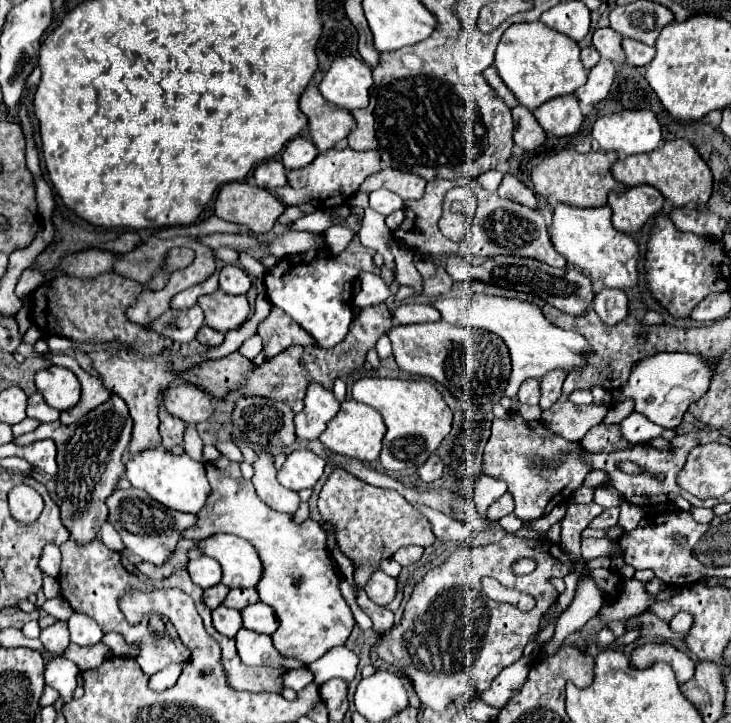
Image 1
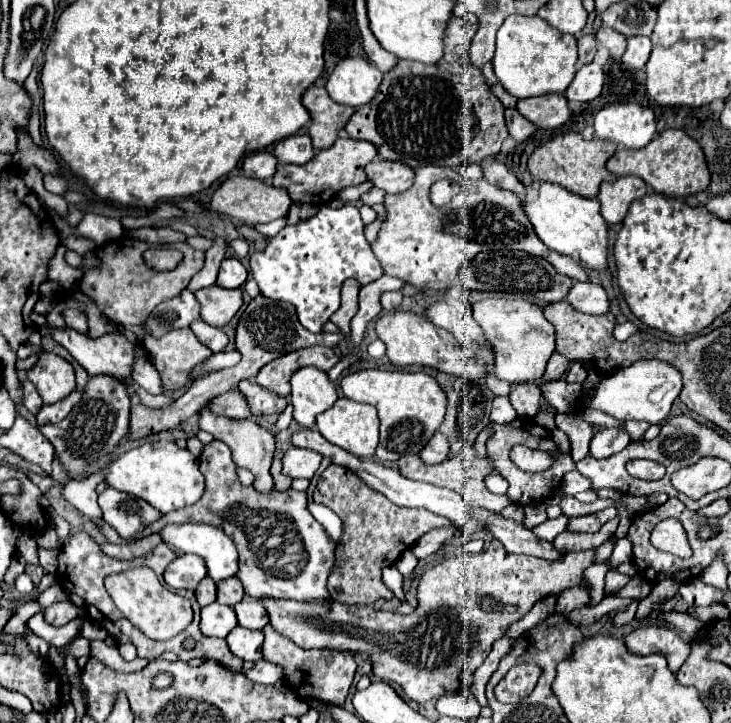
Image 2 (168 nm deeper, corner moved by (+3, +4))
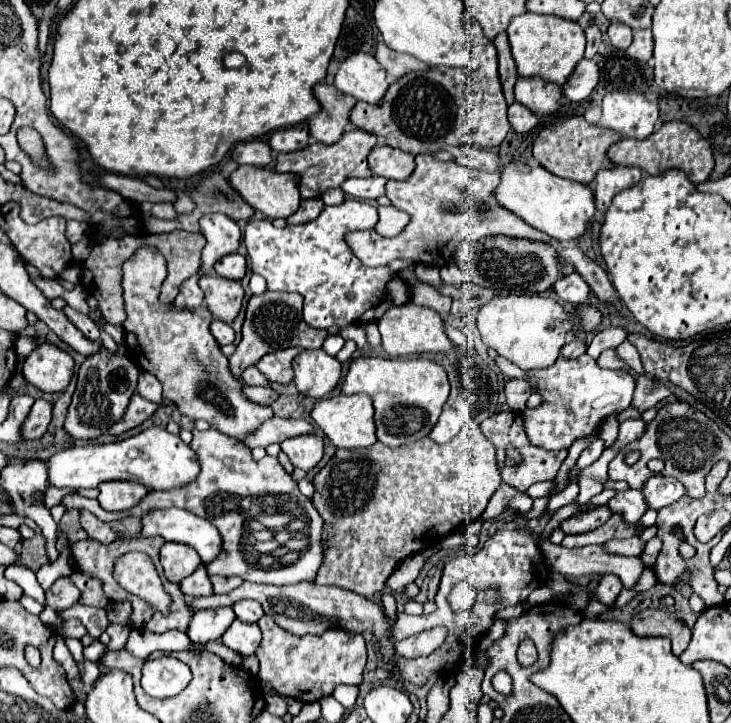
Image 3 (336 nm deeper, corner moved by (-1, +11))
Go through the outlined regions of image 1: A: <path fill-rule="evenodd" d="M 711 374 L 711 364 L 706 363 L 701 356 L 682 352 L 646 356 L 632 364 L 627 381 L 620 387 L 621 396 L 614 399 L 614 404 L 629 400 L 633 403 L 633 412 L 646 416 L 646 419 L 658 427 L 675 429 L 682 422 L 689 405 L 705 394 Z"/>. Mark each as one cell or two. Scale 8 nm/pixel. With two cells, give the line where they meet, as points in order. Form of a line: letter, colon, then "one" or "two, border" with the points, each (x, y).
A: one

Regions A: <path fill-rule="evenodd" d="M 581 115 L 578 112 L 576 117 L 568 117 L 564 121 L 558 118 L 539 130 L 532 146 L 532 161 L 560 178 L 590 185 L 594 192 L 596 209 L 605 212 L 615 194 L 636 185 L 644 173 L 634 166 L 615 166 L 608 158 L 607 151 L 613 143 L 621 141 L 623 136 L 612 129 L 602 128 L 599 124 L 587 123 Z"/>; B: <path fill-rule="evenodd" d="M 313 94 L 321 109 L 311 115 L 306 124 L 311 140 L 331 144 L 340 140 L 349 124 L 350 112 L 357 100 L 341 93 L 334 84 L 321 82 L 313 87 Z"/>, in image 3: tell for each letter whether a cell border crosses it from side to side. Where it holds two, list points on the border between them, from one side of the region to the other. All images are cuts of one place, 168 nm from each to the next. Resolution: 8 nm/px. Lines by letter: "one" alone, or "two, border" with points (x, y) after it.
A: two, border (614, 166), (601, 169), (589, 184)
B: one

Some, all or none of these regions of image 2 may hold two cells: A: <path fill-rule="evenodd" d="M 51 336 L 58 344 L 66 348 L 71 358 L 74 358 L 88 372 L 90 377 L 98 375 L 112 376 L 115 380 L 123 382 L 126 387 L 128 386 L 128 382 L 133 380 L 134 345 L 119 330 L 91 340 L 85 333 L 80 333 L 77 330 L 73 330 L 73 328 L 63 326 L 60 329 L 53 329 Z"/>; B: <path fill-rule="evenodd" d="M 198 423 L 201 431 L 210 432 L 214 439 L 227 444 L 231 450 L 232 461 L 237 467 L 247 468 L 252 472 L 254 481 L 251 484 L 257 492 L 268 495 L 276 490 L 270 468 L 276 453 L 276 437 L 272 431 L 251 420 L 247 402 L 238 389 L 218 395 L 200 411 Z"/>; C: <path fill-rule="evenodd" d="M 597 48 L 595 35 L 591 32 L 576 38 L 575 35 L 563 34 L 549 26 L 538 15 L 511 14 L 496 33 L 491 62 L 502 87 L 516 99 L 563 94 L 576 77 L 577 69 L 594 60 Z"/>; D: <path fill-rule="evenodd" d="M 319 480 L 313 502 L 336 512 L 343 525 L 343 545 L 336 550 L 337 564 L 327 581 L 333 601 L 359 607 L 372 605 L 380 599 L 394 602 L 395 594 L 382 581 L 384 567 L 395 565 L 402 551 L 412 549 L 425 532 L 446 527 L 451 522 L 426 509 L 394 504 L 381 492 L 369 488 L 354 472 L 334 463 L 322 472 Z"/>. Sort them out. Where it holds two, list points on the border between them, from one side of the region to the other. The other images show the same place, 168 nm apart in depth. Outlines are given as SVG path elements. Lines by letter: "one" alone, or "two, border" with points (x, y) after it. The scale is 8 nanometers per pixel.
A: one
B: two, border (206, 405), (213, 413), (218, 415), (246, 419)
C: two, border (577, 38), (576, 65), (578, 67)
D: one

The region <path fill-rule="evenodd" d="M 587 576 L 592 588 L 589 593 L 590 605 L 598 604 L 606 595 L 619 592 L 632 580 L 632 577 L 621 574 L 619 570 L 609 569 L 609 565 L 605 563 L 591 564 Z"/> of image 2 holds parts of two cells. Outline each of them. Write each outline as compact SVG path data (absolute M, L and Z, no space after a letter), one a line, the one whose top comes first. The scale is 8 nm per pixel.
M605 563L591 564L587 576L592 590L589 593L590 605L601 602L605 595L605 576L609 571L609 565Z
M609 569L605 576L605 595L613 595L613 593L619 592L631 580L632 577L621 574L619 570Z

